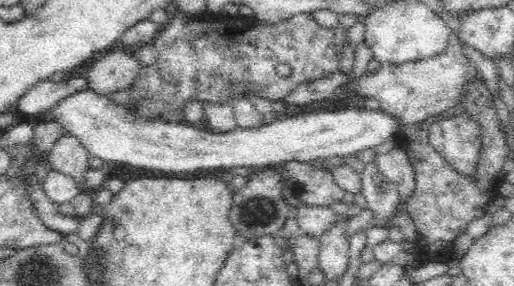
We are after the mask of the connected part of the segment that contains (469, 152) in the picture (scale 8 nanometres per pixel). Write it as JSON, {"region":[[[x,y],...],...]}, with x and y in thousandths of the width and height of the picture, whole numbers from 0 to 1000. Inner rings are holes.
{"region":[[[909,399],[840,430],[833,444],[833,497],[889,608],[926,605],[936,521],[932,434]]]}

